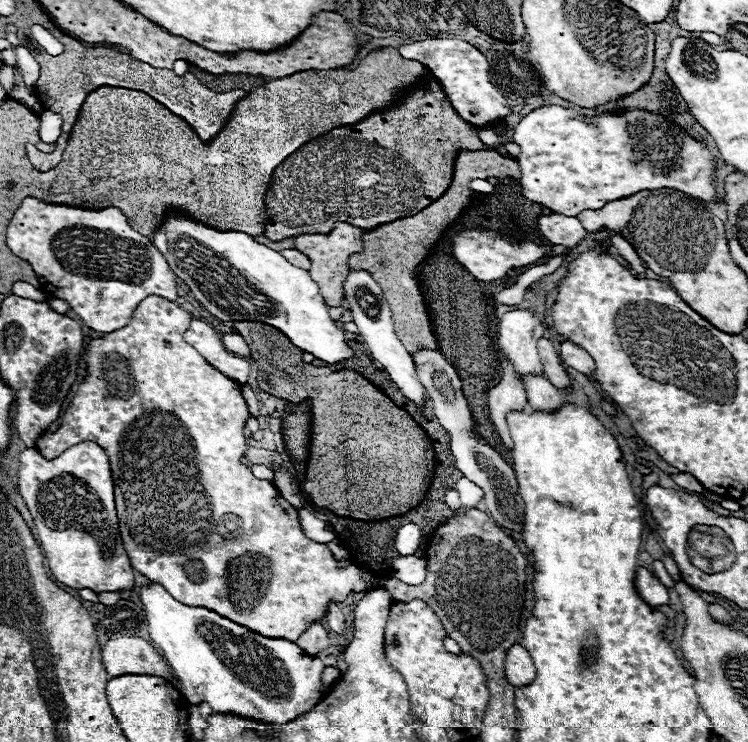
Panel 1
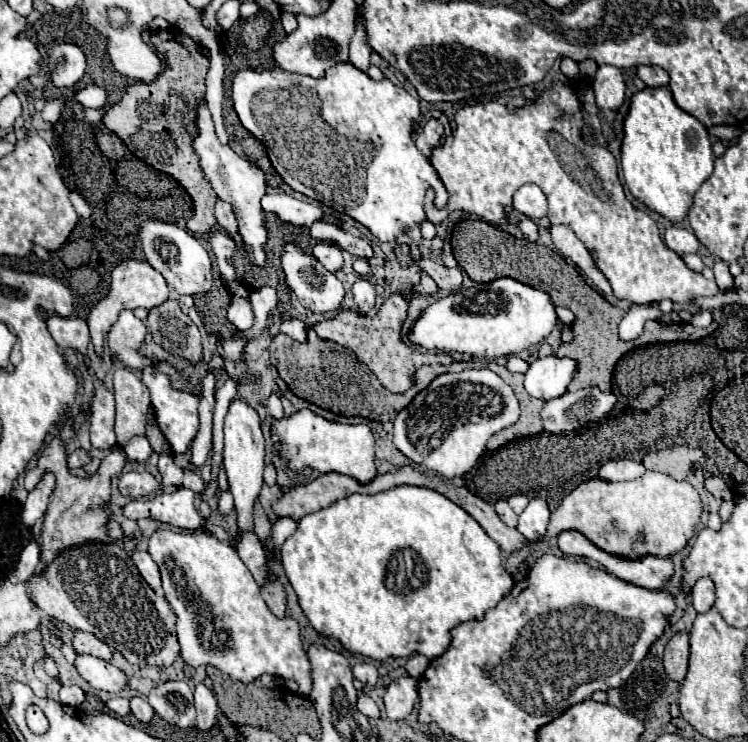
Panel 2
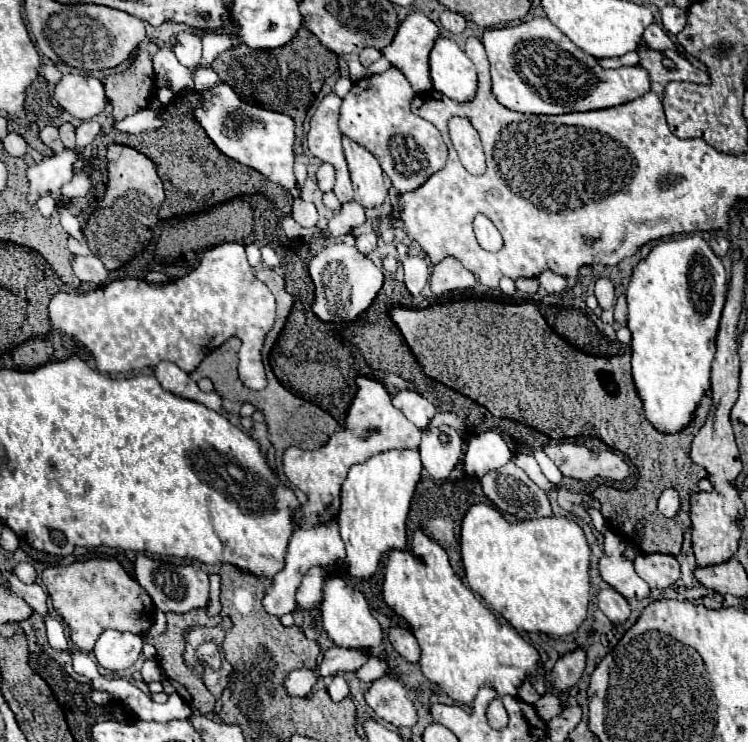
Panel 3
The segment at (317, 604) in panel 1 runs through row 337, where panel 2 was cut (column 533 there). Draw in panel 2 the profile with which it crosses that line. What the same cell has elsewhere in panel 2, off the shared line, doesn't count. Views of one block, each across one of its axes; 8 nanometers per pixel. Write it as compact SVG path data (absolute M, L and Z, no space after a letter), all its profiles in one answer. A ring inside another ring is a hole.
M562 82L548 88L532 106L518 110L508 110L498 102L460 108L456 112L456 130L430 158L446 192L450 192L450 200L446 208L438 210L434 205L435 191L429 188L424 199L427 219L440 224L450 212L462 210L486 218L490 224L504 222L516 188L532 182L546 194L550 224L572 226L574 234L590 250L600 272L610 280L616 298L630 304L656 304L668 298L680 306L690 306L694 296L714 296L718 292L716 282L690 270L676 252L666 248L652 216L626 198L612 152L598 144L586 144L580 128L582 114L578 98ZM554 132L566 138L570 148L574 148L574 156L578 154L574 168L552 150L550 134ZM586 174L590 174L588 190L582 186L586 182L578 180L586 178Z

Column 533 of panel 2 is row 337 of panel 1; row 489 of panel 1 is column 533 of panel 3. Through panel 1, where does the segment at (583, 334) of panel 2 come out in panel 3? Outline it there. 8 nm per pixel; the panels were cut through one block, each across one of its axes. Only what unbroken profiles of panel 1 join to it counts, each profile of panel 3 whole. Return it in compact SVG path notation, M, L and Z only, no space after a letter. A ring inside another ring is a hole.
M460 300L460 302L448 302L448 304L434 304L422 310L408 310L408 308L392 308L390 316L394 324L400 328L406 344L414 352L418 364L422 370L432 378L448 388L472 398L480 406L488 408L496 418L510 418L516 422L522 422L526 426L532 426L534 430L546 434L552 440L558 438L576 438L576 436L594 436L608 444L610 448L626 454L632 464L640 472L640 482L632 490L616 490L616 488L596 488L592 492L592 498L600 502L602 516L606 524L624 540L632 542L636 550L640 552L662 552L678 556L682 548L682 536L690 528L690 504L688 498L692 492L698 490L700 478L706 478L706 470L690 460L690 440L700 430L708 416L710 408L710 396L706 394L702 402L698 404L692 422L676 432L666 434L658 432L642 412L642 400L638 400L638 392L634 388L634 380L630 376L630 354L622 356L592 356L564 338L560 338L544 320L544 316L538 312L538 308L532 302L522 304L504 304L496 300ZM608 372L612 374L614 382L618 384L618 394L612 400L612 394L604 390L600 384L598 374ZM664 488L674 488L680 494L680 512L674 518L660 516L656 502ZM636 524L642 524L642 530L636 530Z

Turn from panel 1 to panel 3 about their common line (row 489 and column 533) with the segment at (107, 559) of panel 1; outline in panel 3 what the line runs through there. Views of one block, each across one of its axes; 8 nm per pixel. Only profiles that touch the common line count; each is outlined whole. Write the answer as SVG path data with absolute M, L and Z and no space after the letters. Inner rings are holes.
M532 18L530 22L522 22L518 26L492 28L482 36L482 44L492 66L492 94L494 98L516 112L522 114L568 114L568 112L584 112L598 110L624 104L648 92L650 82L648 74L638 66L622 66L618 70L604 70L596 64L594 56L584 54L560 28L556 28L548 18Z

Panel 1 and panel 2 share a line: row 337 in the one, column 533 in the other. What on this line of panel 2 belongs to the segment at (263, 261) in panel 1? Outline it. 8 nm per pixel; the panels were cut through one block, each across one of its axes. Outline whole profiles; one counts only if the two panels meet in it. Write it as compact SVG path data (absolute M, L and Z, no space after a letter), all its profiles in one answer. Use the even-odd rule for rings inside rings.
M496 278L488 284L474 284L472 288L464 288L458 294L450 294L440 298L432 306L424 310L410 332L410 342L420 344L424 350L440 350L440 352L466 352L472 356L494 360L502 354L518 354L538 342L542 342L558 324L556 306L550 300L550 294L528 284L522 284L514 278Z

